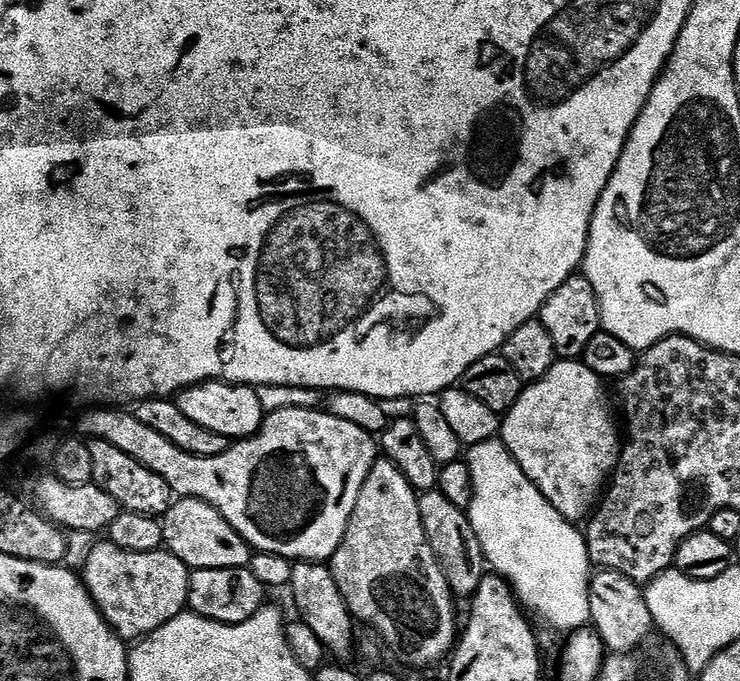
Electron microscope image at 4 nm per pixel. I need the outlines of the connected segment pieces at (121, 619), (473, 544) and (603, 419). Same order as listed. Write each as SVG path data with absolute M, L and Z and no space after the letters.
M96 542L82 569L82 579L105 622L125 642L139 642L188 608L190 569L167 550L134 554L110 542Z
M433 490L420 496L420 513L422 526L426 530L426 538L438 558L440 569L450 586L453 597L475 596L486 574L486 561L482 546L478 542L478 534L474 534L474 526L470 522L467 511L454 506L454 502L446 498L446 494Z
M583 359L561 360L540 380L533 380L520 393L518 402L502 420L502 439L510 454L522 466L526 478L567 520L584 522L597 507L606 481L616 470L620 461L622 432L616 429L616 420L612 417L612 408L608 405L608 396L604 393L605 381L594 370L585 366Z

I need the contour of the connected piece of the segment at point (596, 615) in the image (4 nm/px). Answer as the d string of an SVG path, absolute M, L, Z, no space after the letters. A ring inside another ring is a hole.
M609 568L593 571L588 582L588 605L591 627L600 635L600 640L609 653L633 652L653 635L651 632L654 632L654 625L645 589L626 578L626 574L618 574Z

